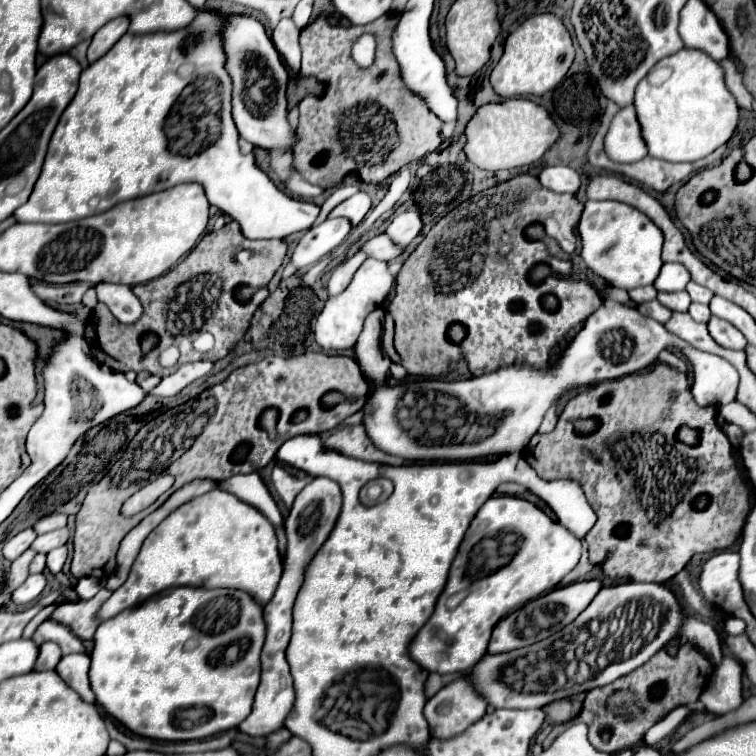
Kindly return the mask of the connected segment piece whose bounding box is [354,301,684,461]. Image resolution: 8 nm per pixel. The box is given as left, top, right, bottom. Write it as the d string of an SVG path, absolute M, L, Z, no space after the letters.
M604 301L600 309L594 311L584 321L584 327L574 335L574 339L560 353L560 357L542 367L514 363L514 365L504 365L492 373L484 373L480 377L470 377L462 381L426 379L426 381L404 381L400 385L388 385L390 357L382 351L382 341L380 341L382 321L384 321L384 309L378 307L376 311L368 315L364 329L360 333L360 339L354 345L354 359L362 375L370 383L370 393L368 393L366 405L362 407L364 427L372 443L376 443L376 447L380 447L382 451L390 455L408 459L408 461L468 461L468 459L486 457L486 455L500 457L500 455L520 453L528 445L532 435L538 433L538 427L546 411L564 393L580 389L580 387L590 387L604 379L618 379L624 375L644 371L656 361L662 349L676 347L678 351L684 351L684 341L672 335L662 323L656 323L654 319L640 315L636 307L628 307L616 301Z

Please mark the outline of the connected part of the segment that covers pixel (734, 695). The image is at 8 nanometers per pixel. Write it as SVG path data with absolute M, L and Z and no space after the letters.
M724 657L714 671L714 677L706 685L700 695L706 711L712 715L726 715L742 705L742 665L732 659Z

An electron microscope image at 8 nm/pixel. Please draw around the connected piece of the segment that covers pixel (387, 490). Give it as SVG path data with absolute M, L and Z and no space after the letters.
M376 477L376 479L372 479L368 485L362 487L362 491L360 491L360 501L362 501L364 505L376 505L376 503L380 503L380 501L386 501L386 499L392 495L392 489L394 489L394 485L392 485L390 479L386 479L386 477Z

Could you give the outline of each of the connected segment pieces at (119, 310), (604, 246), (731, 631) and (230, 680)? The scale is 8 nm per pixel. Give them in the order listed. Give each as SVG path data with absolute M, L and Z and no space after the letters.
M98 283L96 293L98 293L98 301L104 303L122 323L134 323L142 315L142 305L132 293L132 287L128 285Z
M586 201L578 233L582 239L584 263L610 285L634 289L652 285L662 267L662 231L638 209L620 201Z
M726 617L724 619L724 631L726 635L742 635L746 629L744 621L742 619L736 619L736 617Z
M174 587L164 589L162 593L150 597L142 605L134 609L126 609L112 619L106 619L98 625L94 633L94 649L90 663L90 683L96 695L96 701L122 725L126 725L132 733L150 737L150 739L166 739L166 741L192 741L212 737L216 733L236 729L246 715L252 711L254 696L260 683L260 649L264 643L264 619L262 607L244 591L238 589L204 589L204 587Z

